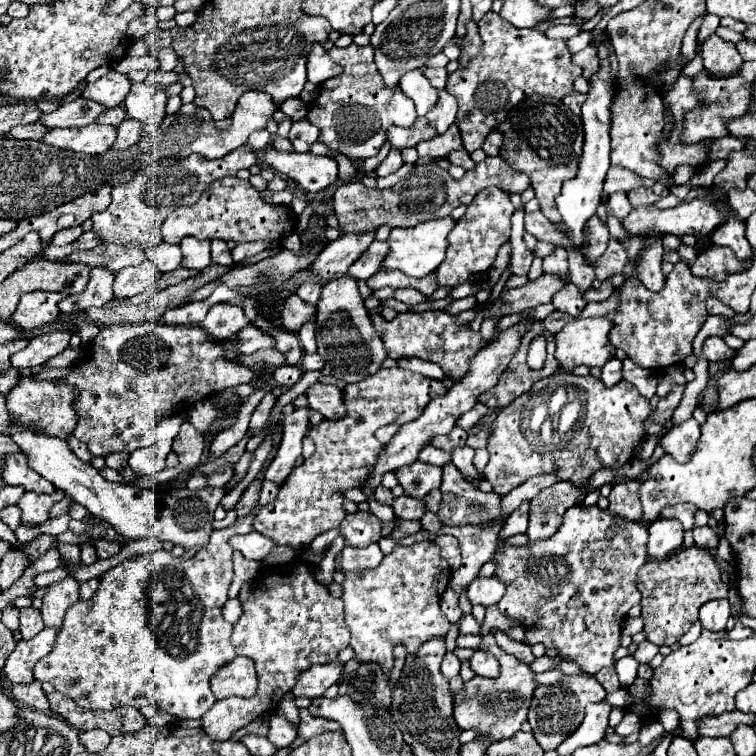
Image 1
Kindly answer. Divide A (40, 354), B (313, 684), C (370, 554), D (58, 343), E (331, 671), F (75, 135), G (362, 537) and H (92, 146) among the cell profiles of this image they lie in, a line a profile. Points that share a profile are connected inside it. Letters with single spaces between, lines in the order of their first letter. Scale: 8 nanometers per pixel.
A D
B E
C
F H
G

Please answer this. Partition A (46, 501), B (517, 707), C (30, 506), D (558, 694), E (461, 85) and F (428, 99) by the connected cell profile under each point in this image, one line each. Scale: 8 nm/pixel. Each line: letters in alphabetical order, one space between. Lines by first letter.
A C
B
D
E
F

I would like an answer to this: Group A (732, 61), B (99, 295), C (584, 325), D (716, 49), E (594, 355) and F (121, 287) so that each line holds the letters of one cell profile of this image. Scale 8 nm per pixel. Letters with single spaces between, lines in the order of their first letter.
A D
B
C E
F

